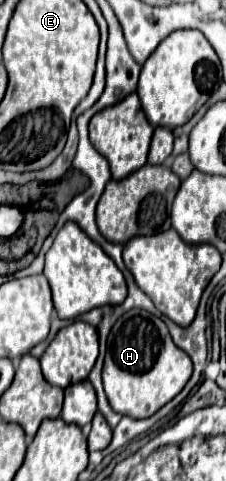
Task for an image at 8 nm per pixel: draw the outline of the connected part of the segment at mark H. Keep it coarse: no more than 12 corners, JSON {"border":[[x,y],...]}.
{"border":[[133,308],[111,328],[103,386],[115,412],[153,416],[191,358]]}

